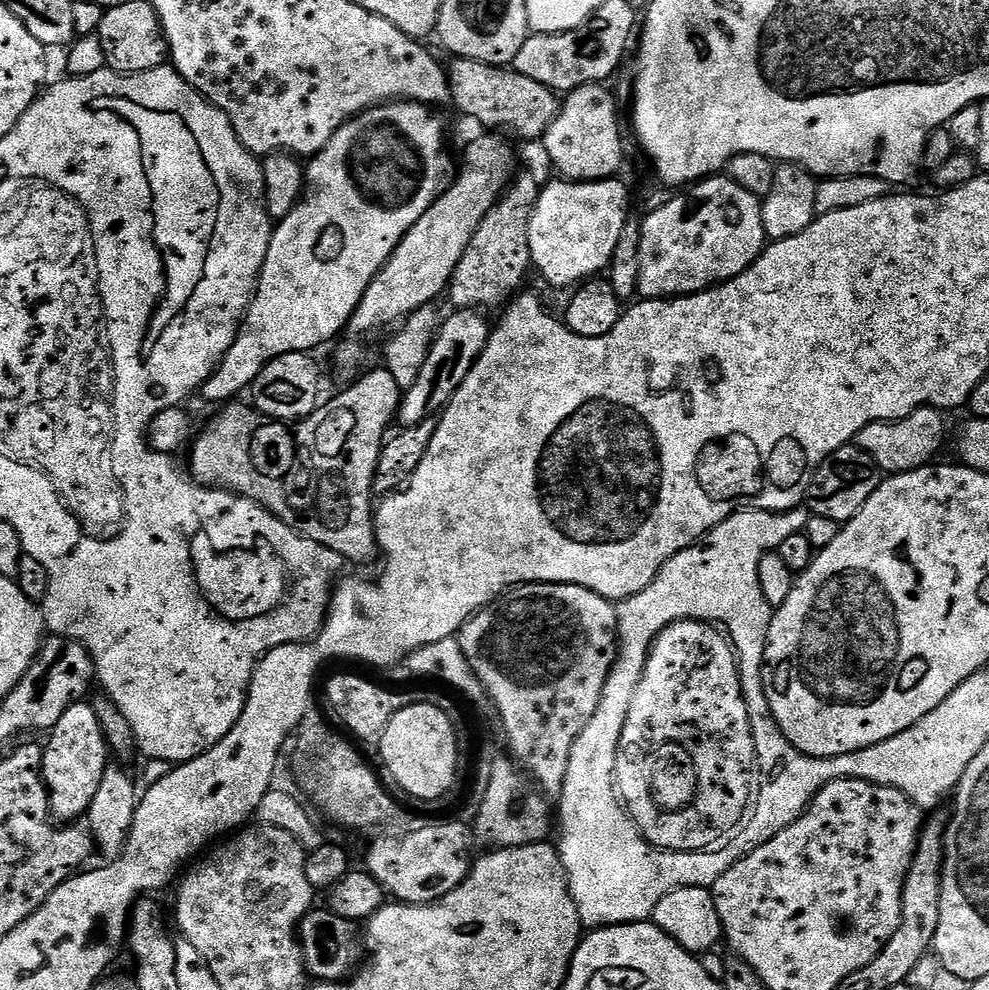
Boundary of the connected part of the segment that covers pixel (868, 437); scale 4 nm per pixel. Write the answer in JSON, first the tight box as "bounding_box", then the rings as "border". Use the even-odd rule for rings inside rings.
{"bounding_box":[855,406,944,474],"border":[[[925,406],[904,420],[871,424],[856,435],[855,447],[870,454],[870,458],[884,474],[899,474],[927,468],[939,457],[936,455],[944,444],[944,420],[940,416],[943,415],[937,409]]]}

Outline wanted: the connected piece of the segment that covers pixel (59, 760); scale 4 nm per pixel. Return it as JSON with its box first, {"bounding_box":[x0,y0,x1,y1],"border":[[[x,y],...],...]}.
{"bounding_box":[42,701,110,822],"border":[[[85,701],[70,706],[70,710],[58,718],[48,738],[48,745],[45,743],[42,748],[42,771],[53,817],[60,822],[79,821],[76,819],[87,815],[89,804],[98,792],[108,765],[107,756],[110,756],[95,707]]]}

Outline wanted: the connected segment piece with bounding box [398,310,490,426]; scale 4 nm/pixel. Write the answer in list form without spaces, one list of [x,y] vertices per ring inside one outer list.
[[[453,311],[448,321],[439,325],[432,342],[432,349],[428,351],[426,362],[413,382],[412,387],[403,393],[398,420],[404,426],[413,426],[429,419],[430,414],[443,413],[452,401],[452,395],[462,386],[464,379],[476,364],[477,358],[488,345],[490,324],[483,320],[479,311]]]

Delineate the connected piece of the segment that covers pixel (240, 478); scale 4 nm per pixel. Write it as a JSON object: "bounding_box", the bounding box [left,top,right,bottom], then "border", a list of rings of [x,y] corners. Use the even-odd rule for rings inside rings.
{"bounding_box":[190,406,262,500],"border":[[[228,406],[220,412],[208,425],[204,428],[204,433],[197,435],[195,440],[191,443],[190,451],[192,450],[192,469],[190,469],[190,475],[197,484],[202,484],[210,489],[219,489],[225,492],[235,492],[238,496],[245,496],[247,500],[252,500],[254,494],[257,491],[255,487],[256,472],[252,468],[262,468],[262,462],[260,460],[254,460],[254,458],[262,458],[258,454],[262,454],[258,448],[254,450],[252,448],[252,442],[250,446],[245,443],[247,432],[252,432],[253,425],[256,425],[261,419],[259,415],[251,407],[248,408],[232,408],[236,406]]]}

